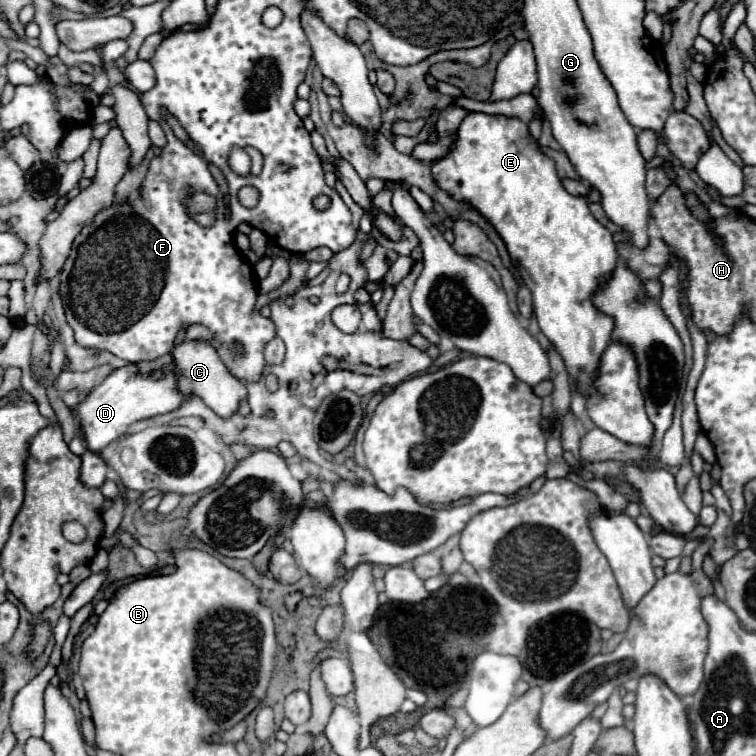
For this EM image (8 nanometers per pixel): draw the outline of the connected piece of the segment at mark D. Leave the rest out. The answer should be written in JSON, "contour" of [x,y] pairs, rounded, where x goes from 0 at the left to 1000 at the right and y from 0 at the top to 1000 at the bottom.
{"contour":[[[168,481],[165,487],[149,489],[134,511],[123,513],[115,521],[115,526],[97,540],[97,550],[104,556],[104,561],[112,571],[115,593],[120,598],[134,598],[139,590],[144,590],[149,582],[155,582],[160,574],[165,574],[176,558],[194,556],[208,548],[221,548],[221,545],[237,540],[239,532],[247,529],[250,524],[239,521],[234,516],[231,505],[234,505],[231,492],[221,495],[213,503],[200,503],[200,497],[189,500],[189,497],[184,497],[179,481]]]}

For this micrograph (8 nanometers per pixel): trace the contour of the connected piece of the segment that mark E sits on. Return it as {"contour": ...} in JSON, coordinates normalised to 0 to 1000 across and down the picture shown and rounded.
{"contour":[[[623,148],[610,161],[597,204],[575,214],[573,233],[586,251],[597,254],[604,265],[623,267],[657,302],[679,344],[689,347],[689,352],[700,360],[708,402],[721,402],[708,405],[708,418],[713,423],[716,439],[742,468],[747,487],[753,489],[753,500],[763,505],[763,511],[769,511],[769,519],[774,524],[784,521],[784,500],[790,500],[795,468],[808,452],[811,439],[811,421],[795,415],[790,405],[784,405],[784,389],[795,376],[806,370],[808,360],[813,357],[816,331],[811,310],[782,286],[776,262],[755,259],[742,246],[731,212],[713,201],[710,188],[702,183],[694,161],[689,161],[687,156],[647,153],[636,148]]]}

